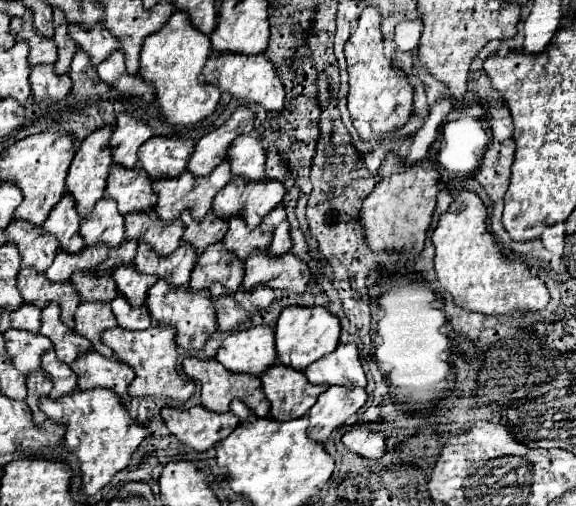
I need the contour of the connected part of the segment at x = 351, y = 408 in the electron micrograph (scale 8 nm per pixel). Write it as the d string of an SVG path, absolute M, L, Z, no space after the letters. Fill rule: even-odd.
M330 386L326 392L318 396L318 402L310 408L308 420L308 436L318 442L326 442L326 438L340 428L352 414L356 414L366 404L364 388L346 388L346 386Z

